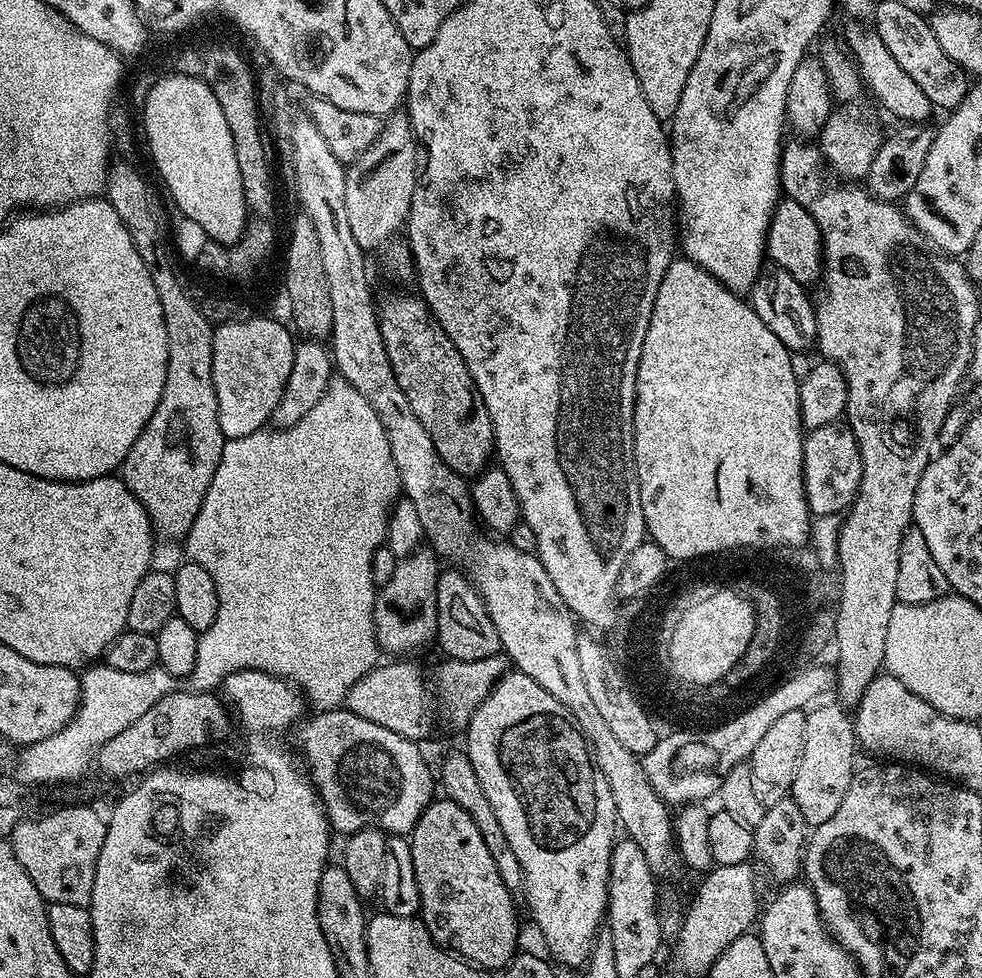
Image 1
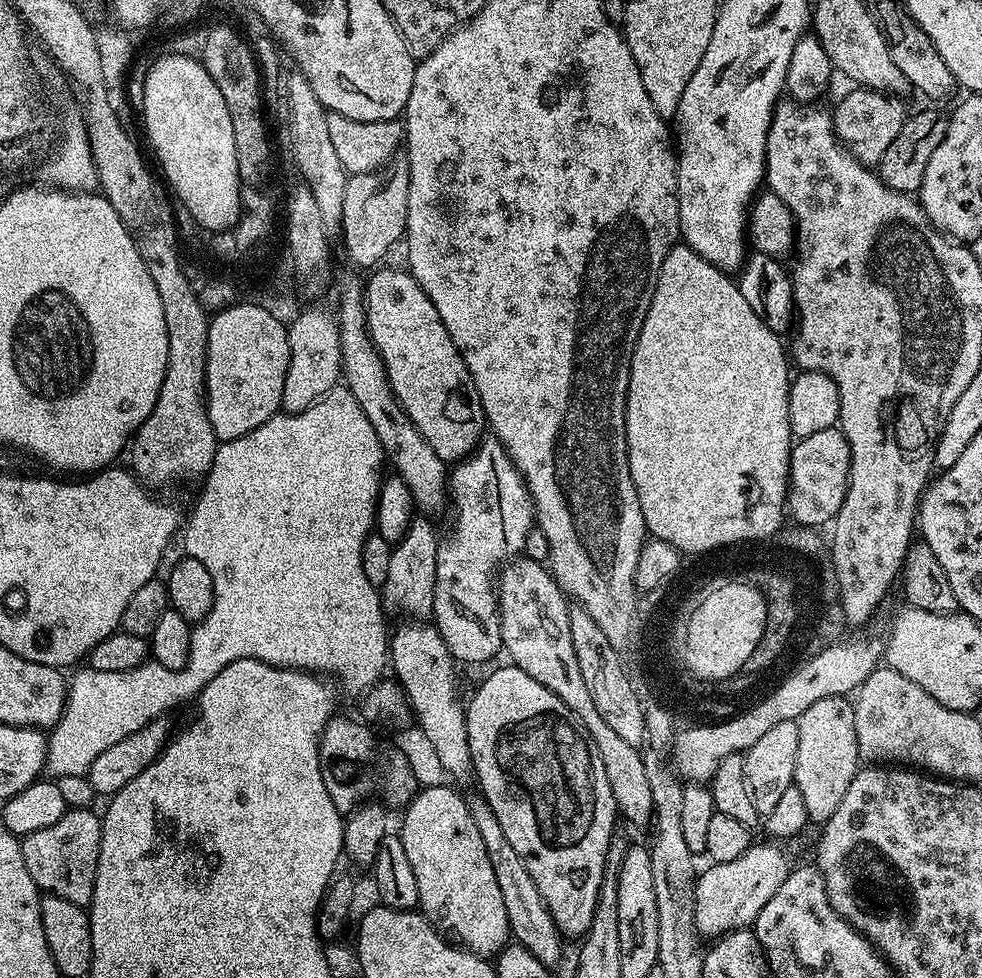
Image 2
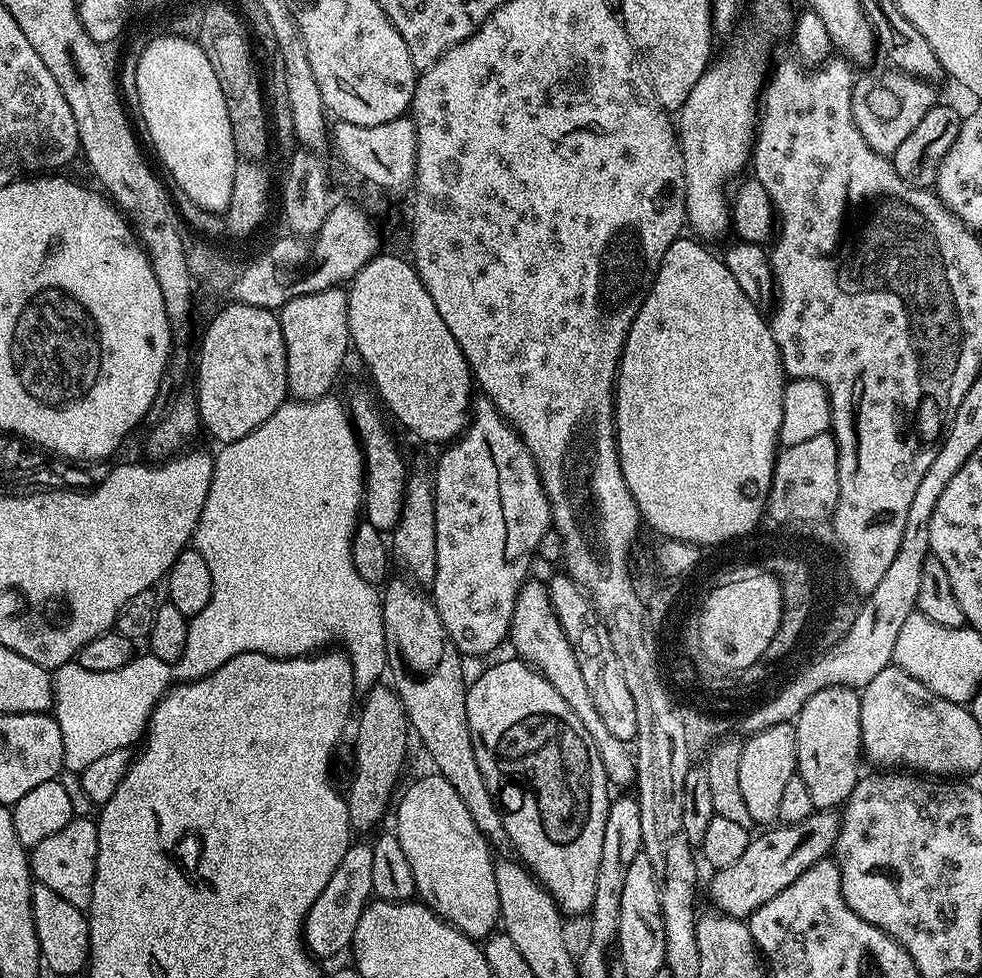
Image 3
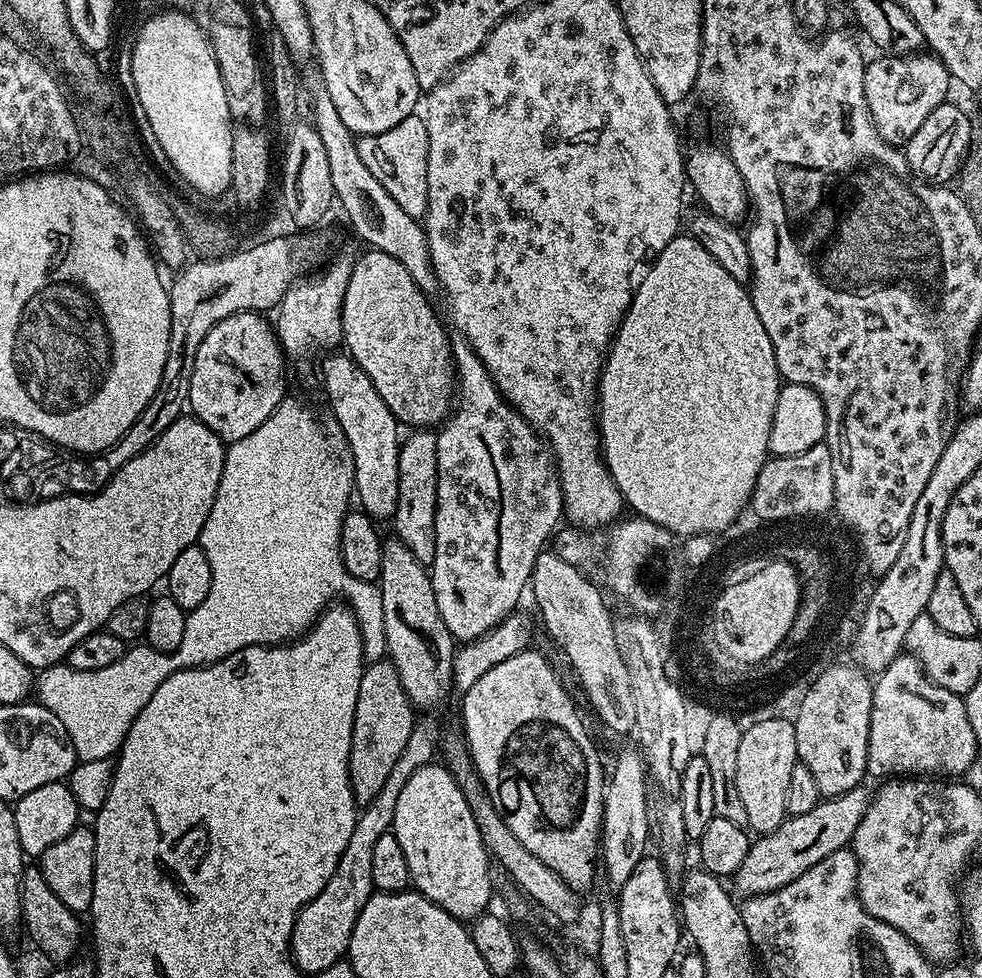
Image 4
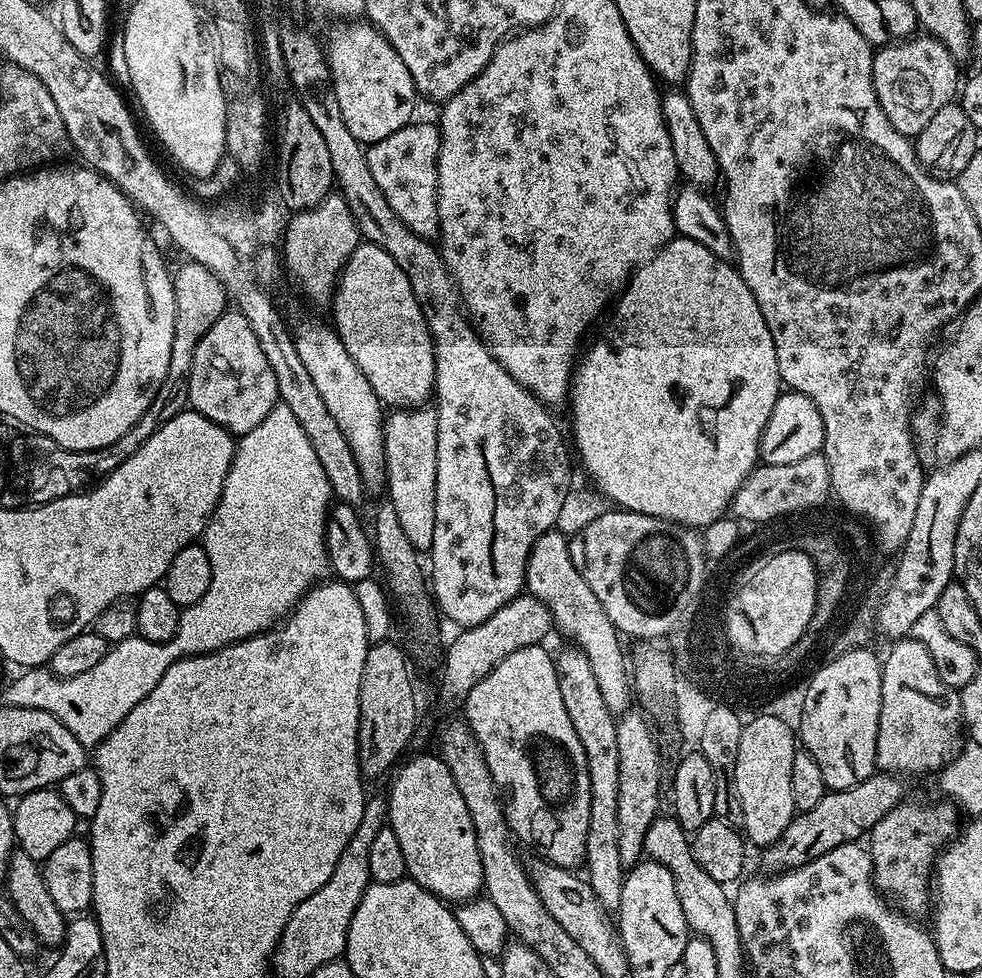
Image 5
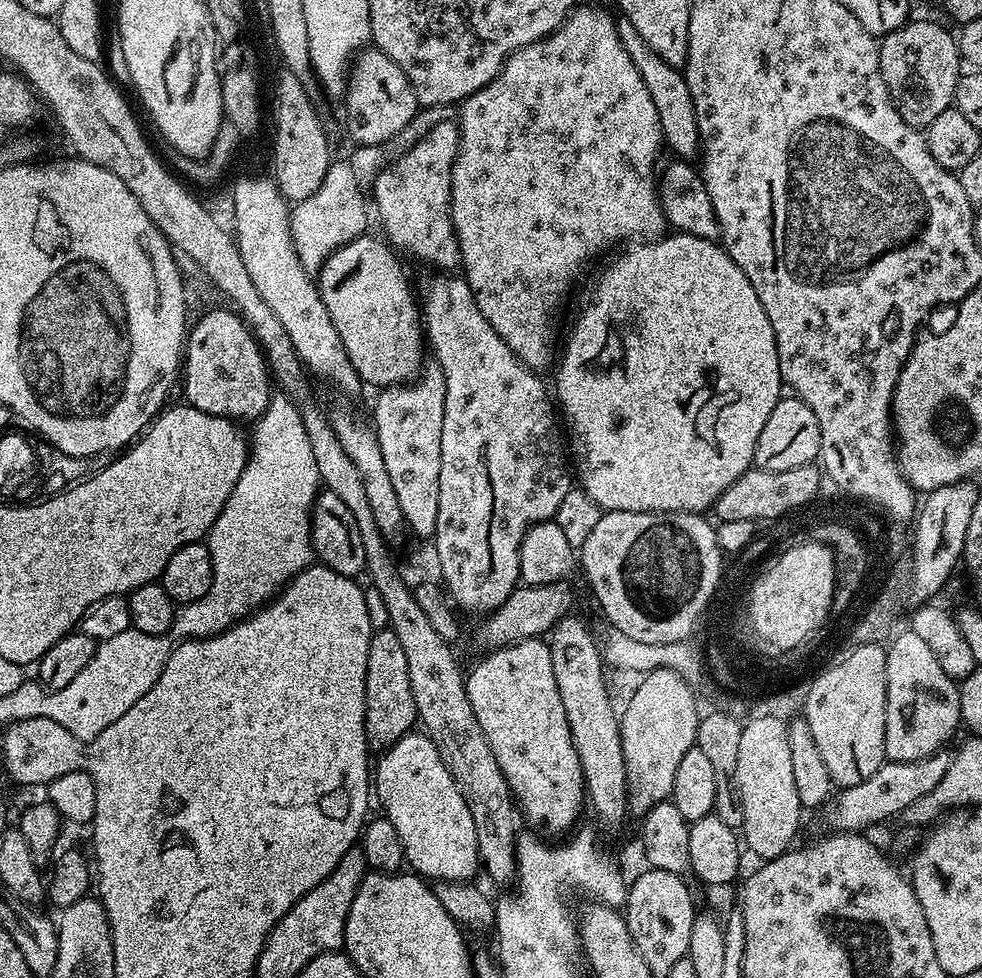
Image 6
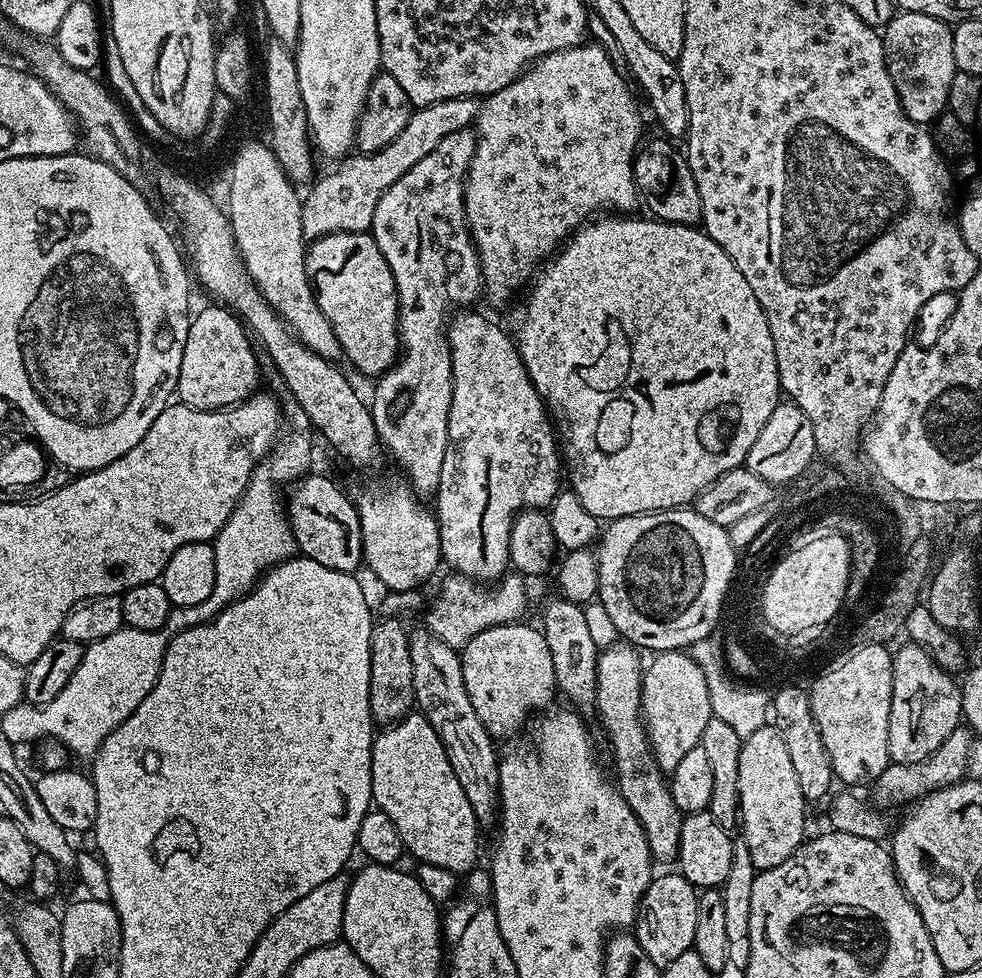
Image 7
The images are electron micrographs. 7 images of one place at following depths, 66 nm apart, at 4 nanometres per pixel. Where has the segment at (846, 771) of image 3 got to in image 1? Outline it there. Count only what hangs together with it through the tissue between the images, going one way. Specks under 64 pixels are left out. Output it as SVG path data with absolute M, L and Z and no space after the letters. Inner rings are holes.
M817 703L806 715L802 758L798 762L798 774L794 774L790 793L792 800L798 802L798 810L802 810L802 818L809 826L826 822L837 812L838 806L842 806L842 798L846 798L846 790L850 790L852 773L858 764L853 717L849 713L847 716L844 713L847 711L839 703L824 703Z

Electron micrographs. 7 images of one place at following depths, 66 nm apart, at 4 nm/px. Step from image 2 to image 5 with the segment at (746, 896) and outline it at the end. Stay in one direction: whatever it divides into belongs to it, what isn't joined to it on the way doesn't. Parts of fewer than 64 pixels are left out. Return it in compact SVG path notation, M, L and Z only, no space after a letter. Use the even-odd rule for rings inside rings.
M877 771L866 778L866 782L858 782L858 786L850 786L846 790L829 790L824 793L818 806L797 812L790 826L786 826L782 838L763 849L763 871L768 874L788 872L814 858L822 858L822 854L826 854L826 850L834 850L834 846L857 843L863 832L864 835L871 833L872 827L886 814L890 814L890 810L894 810L894 806L898 806L906 796L902 782L904 780L899 775L887 776L884 772L887 771Z

